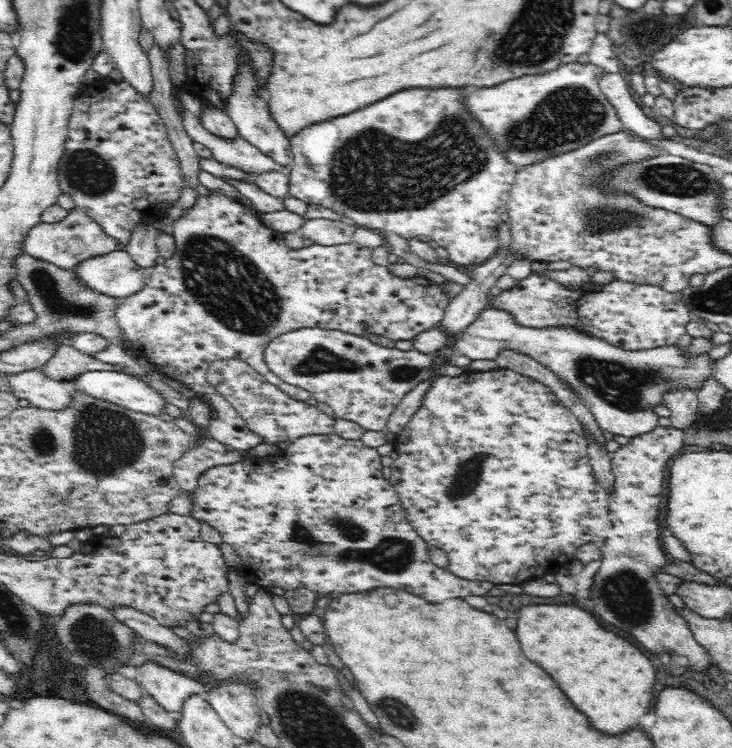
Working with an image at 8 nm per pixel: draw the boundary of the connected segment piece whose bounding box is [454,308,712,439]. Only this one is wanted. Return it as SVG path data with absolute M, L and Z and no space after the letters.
M488 308L483 310L480 318L462 330L455 339L454 348L457 353L466 355L472 360L498 360L498 354L502 350L525 354L550 369L555 375L564 377L568 383L572 383L572 391L580 397L586 404L590 412L596 417L600 428L604 431L626 436L626 438L636 438L639 434L646 434L655 427L658 427L658 416L652 411L652 406L663 404L663 397L670 389L697 388L696 382L704 380L710 376L710 366L708 358L700 358L696 364L686 364L684 357L688 353L673 346L655 347L648 351L627 351L622 347L614 346L604 339L584 333L584 331L574 329L572 325L556 325L550 328L530 328L530 326L520 325L514 320L510 313Z

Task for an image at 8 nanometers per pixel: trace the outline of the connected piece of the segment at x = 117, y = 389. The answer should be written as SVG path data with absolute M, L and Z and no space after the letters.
M86 371L75 377L69 387L75 393L142 414L157 415L167 403L148 383L121 371Z

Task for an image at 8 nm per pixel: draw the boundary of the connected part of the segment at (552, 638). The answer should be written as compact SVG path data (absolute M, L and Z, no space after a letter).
M568 604L524 606L516 634L526 656L542 666L602 732L626 732L650 710L656 670L630 640L606 630L594 614Z

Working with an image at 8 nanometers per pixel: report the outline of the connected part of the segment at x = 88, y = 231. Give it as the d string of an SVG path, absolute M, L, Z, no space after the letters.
M78 207L72 208L68 216L60 222L42 222L34 226L30 234L23 239L22 248L26 249L28 255L70 271L74 271L80 263L87 262L88 258L110 254L114 250L126 250L126 246L118 244L118 240L114 240L114 237L108 235L102 230L102 226Z

